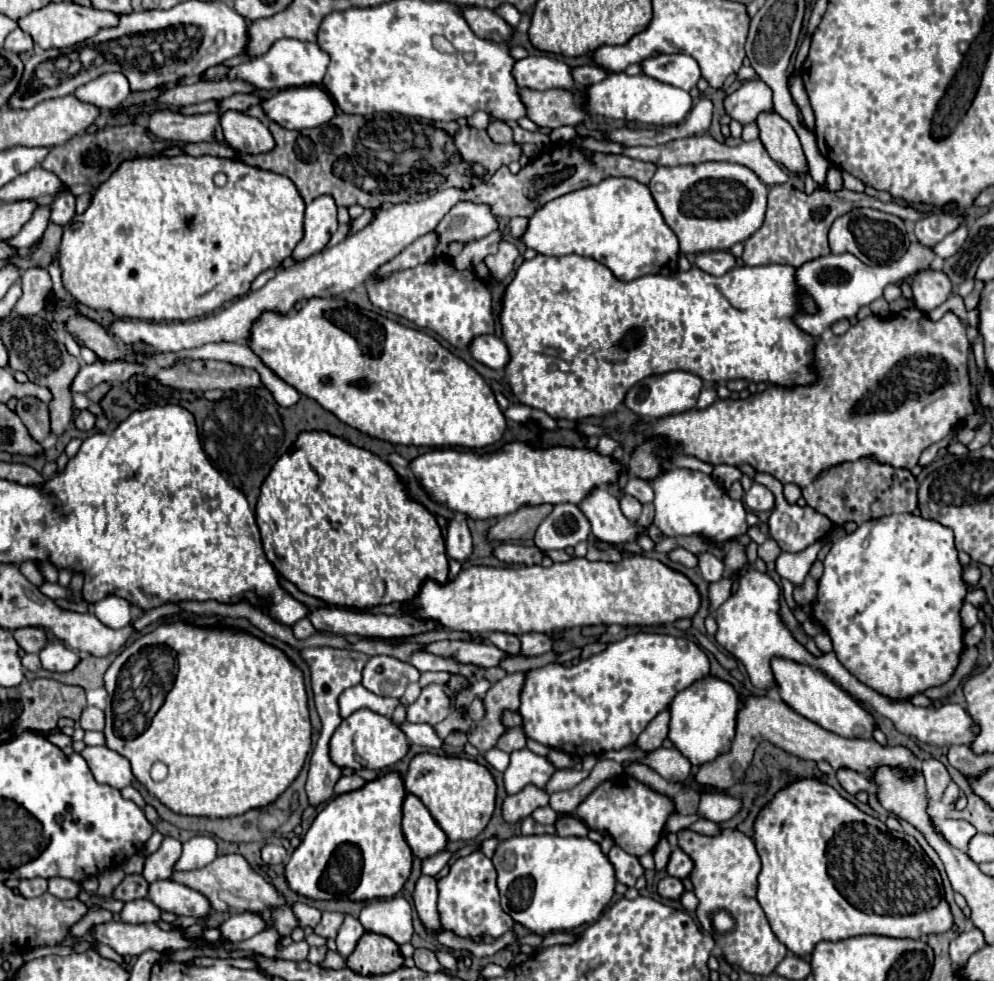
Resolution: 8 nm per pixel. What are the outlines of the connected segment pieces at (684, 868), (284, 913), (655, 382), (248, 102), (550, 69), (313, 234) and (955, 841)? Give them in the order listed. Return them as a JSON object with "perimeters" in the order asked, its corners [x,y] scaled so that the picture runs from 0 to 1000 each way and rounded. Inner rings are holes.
{"perimeters":[[[[679,864],[675,869],[673,881],[671,881],[671,891],[679,893],[679,895],[689,895],[689,893],[693,893],[695,885],[697,885],[697,877],[689,869],[685,869],[685,864]]],[[[287,924],[283,928],[275,928],[275,936],[277,936],[277,944],[283,954],[291,954],[293,948],[299,944],[299,936],[295,934],[293,924]]],[[[671,379],[665,383],[653,383],[645,389],[641,389],[629,406],[629,414],[635,416],[639,422],[647,426],[669,426],[679,424],[685,420],[693,420],[699,416],[703,400],[707,396],[707,387],[701,381],[695,379]]],[[[234,96],[230,100],[220,102],[220,116],[228,114],[228,112],[248,112],[255,106],[261,106],[263,98],[259,96]]],[[[530,57],[526,61],[520,61],[516,77],[524,90],[536,90],[536,92],[578,90],[576,69],[552,57]]],[[[321,200],[307,214],[307,239],[297,251],[295,263],[307,265],[317,257],[323,257],[331,247],[333,239],[339,234],[339,208],[333,200]]],[[[937,832],[937,840],[941,844],[943,850],[947,850],[957,862],[971,866],[973,858],[977,856],[977,852],[983,848],[975,838],[971,836],[957,836],[957,834],[943,834]]]]}

